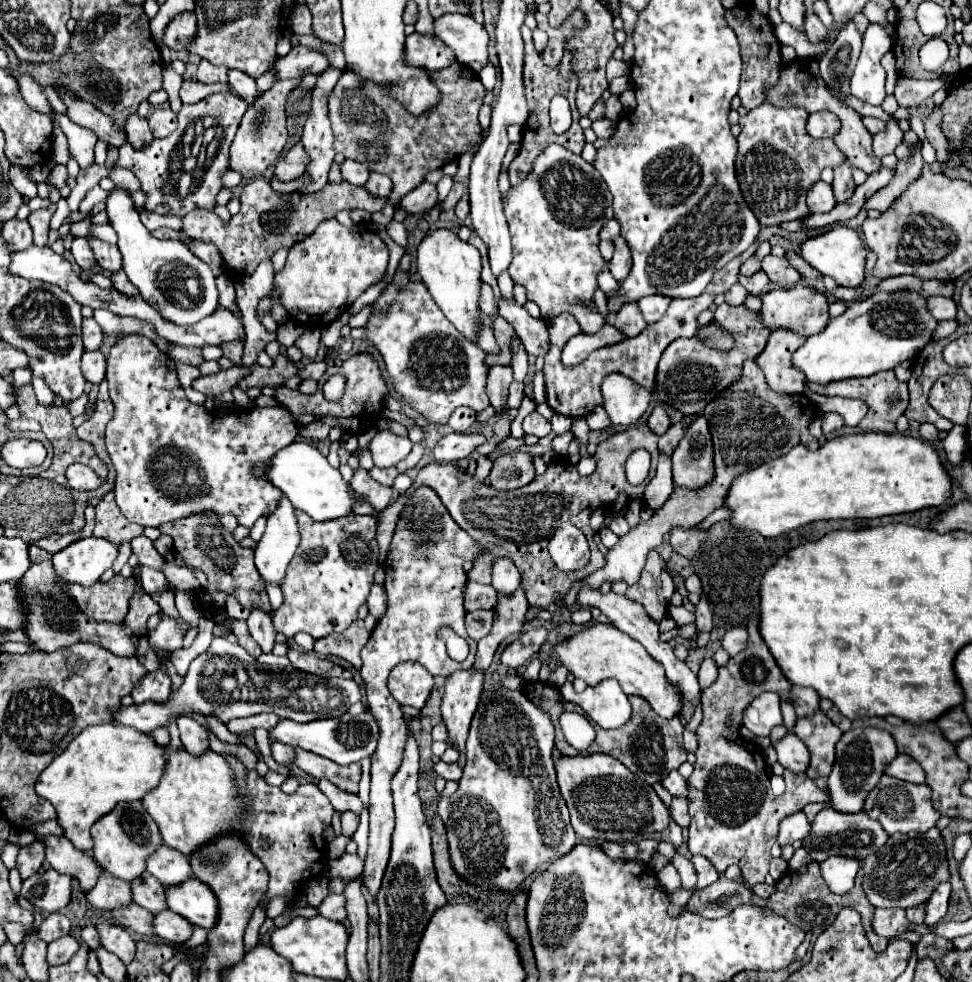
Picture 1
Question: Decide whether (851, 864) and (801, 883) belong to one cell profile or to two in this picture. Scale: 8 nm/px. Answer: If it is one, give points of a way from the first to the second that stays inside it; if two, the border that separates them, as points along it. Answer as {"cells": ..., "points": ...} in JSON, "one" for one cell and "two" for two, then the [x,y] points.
{"cells":"two","points":[[818,862],[820,874],[822,874],[822,878],[826,881],[827,887],[839,895],[849,892],[854,887],[858,870],[862,867]]}

